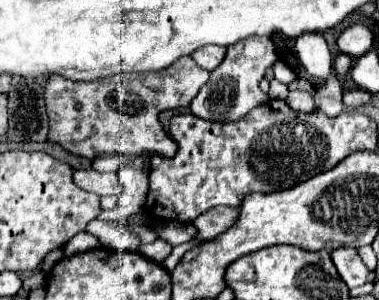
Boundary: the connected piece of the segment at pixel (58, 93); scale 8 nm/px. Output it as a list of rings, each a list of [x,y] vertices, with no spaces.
[[[183,56],[181,60],[173,62],[169,68],[165,68],[165,72],[121,72],[121,76],[109,76],[91,82],[73,82],[73,80],[65,80],[63,76],[49,76],[43,88],[45,108],[49,116],[49,140],[59,144],[71,154],[89,160],[101,154],[119,154],[131,158],[145,156],[145,154],[159,154],[171,158],[177,152],[177,144],[161,128],[159,112],[171,108],[187,108],[207,80],[209,80],[209,72],[199,64],[195,64],[191,56]]]

